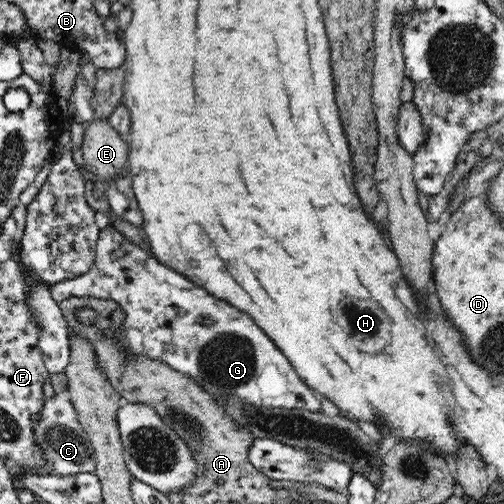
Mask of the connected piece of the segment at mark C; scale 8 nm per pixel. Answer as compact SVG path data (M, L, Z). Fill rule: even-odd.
M58 395L45 400L42 418L34 429L36 443L45 451L45 466L48 475L76 475L95 473L95 454L86 431L79 424L73 403L62 400Z

